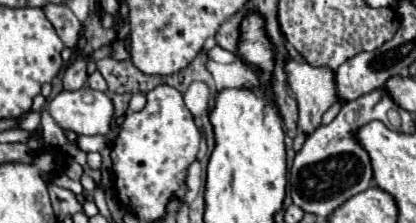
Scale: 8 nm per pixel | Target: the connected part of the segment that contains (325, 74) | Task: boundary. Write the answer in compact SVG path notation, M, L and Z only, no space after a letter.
M290 55L284 63L288 83L298 95L298 127L304 133L312 133L322 115L336 103L336 73L330 67L314 67L304 61L302 55Z

